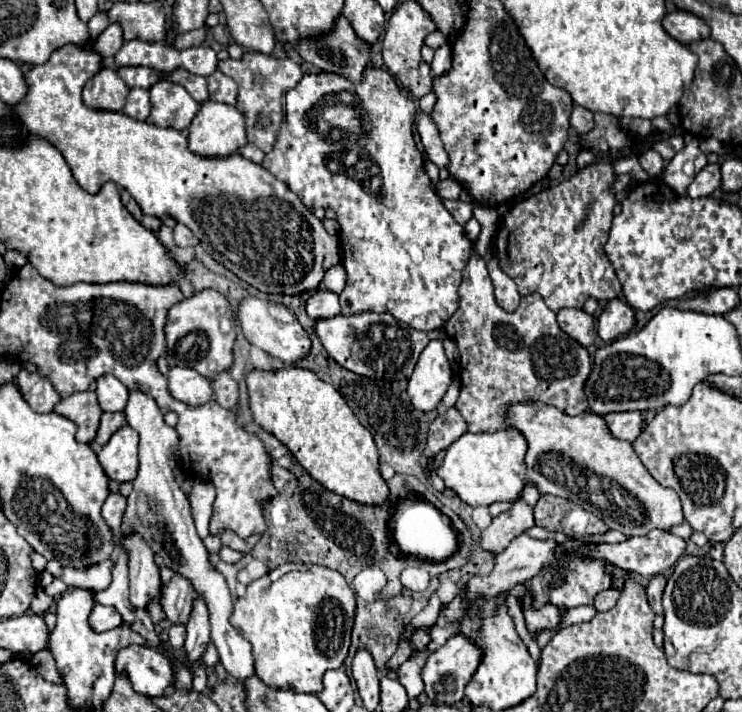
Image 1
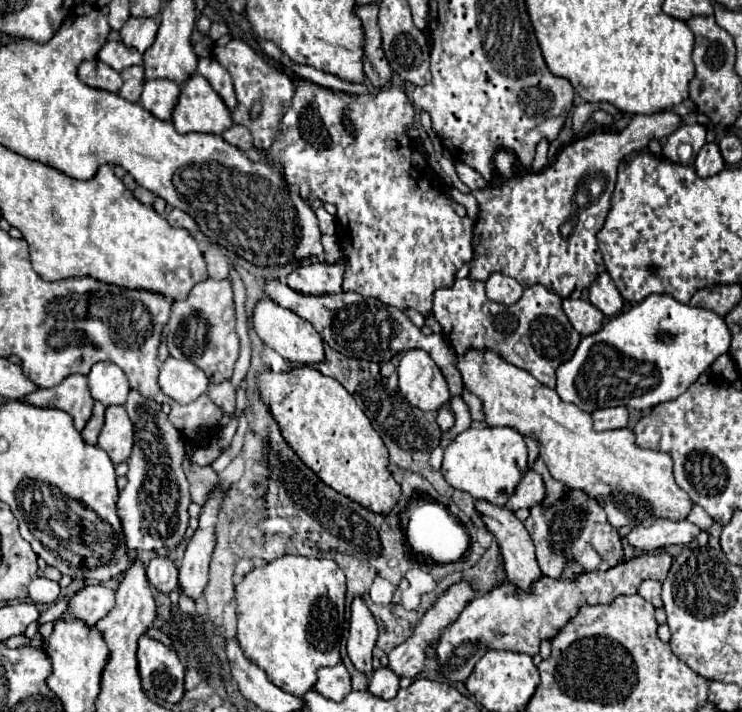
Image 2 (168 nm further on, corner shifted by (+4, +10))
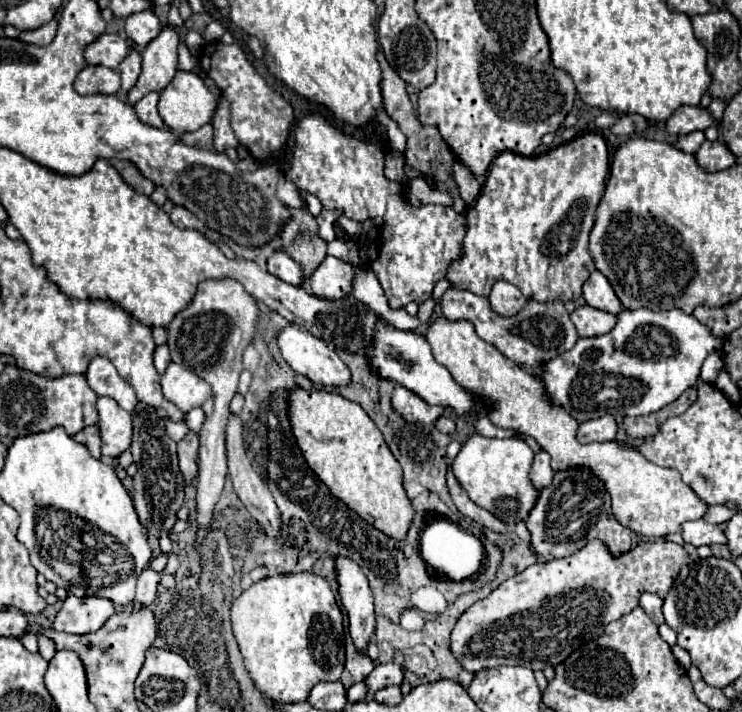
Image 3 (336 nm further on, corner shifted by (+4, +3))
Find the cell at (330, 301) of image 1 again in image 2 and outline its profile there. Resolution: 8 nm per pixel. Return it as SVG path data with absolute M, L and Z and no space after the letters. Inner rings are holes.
M340 257L334 265L326 265L322 261L308 263L296 267L288 277L286 283L294 291L308 293L308 295L324 295L324 293L338 293L342 291L346 261Z

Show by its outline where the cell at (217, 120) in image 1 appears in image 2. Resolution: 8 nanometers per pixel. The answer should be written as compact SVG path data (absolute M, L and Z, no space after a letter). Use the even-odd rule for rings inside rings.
M192 73L180 87L172 123L178 133L222 133L232 127L232 117L210 83L200 73Z

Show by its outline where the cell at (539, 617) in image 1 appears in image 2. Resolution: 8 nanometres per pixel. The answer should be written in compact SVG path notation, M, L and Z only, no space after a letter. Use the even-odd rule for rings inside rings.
M482 499L476 501L476 513L480 515L480 519L484 521L488 531L496 537L496 541L500 545L500 551L502 551L502 557L504 557L504 569L508 573L508 581L512 581L520 589L528 591L532 587L532 581L536 581L542 571L538 569L536 555L534 555L534 545L532 545L530 535L526 533L524 523L518 521L512 511L508 511L504 507L498 507L498 505L492 505L488 501L482 501Z

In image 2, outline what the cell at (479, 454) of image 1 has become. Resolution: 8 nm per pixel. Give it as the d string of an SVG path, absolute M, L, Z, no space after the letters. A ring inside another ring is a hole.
M470 427L444 451L442 461L442 475L452 487L500 507L514 495L514 489L526 471L528 449L524 437L510 427Z

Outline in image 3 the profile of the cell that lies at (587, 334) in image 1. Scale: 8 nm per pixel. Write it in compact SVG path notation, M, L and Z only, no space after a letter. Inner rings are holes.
M590 306L576 308L570 314L570 318L572 318L580 338L608 334L616 324L616 316L612 316L608 312L602 312L602 310L596 310L596 308L590 308Z

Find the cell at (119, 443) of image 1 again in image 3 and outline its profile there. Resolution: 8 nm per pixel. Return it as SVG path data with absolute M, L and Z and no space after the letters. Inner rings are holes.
M98 398L100 414L100 436L102 436L102 456L108 460L118 458L130 448L132 440L132 420L130 414L110 398Z

